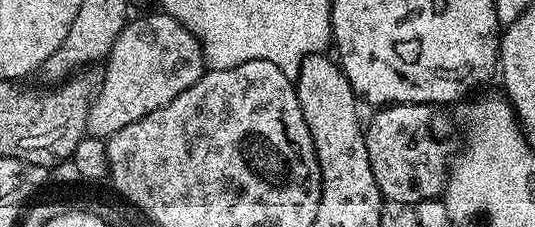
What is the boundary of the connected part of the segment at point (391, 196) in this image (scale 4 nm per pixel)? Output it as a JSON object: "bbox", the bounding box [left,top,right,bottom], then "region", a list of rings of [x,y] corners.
{"bbox":[364,103,450,205],"region":[[[394,103],[384,105],[372,119],[372,124],[367,124],[364,132],[364,144],[368,150],[370,165],[378,183],[381,196],[390,203],[403,203],[415,205],[427,199],[435,199],[444,190],[446,172],[450,166],[448,147],[440,139],[432,136],[432,111],[433,108],[426,103]]]}

